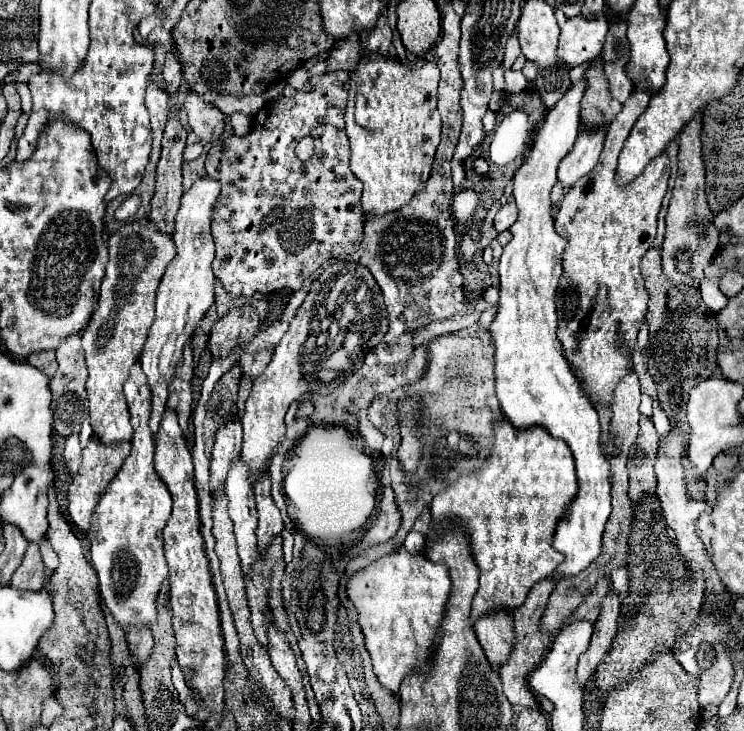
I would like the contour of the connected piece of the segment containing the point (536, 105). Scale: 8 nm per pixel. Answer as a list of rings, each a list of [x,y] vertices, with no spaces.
[[[525,90],[525,92],[509,96],[509,112],[511,110],[523,110],[523,112],[527,112],[531,128],[537,126],[543,120],[543,116],[545,116],[545,104],[541,102],[539,94],[533,92],[533,90]]]

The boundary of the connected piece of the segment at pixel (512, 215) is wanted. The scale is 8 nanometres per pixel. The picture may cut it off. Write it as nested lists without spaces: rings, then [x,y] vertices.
[[[507,202],[507,204],[497,212],[493,224],[495,224],[497,232],[505,232],[505,230],[509,230],[509,228],[515,224],[515,220],[517,220],[517,206],[515,206],[513,202]]]

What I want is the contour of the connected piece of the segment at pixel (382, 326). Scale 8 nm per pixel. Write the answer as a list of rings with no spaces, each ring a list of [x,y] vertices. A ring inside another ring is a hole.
[[[331,260],[325,268],[319,270],[319,274],[315,274],[311,290],[297,310],[289,332],[285,334],[285,338],[281,338],[267,370],[253,382],[253,390],[247,398],[245,414],[241,418],[241,460],[249,468],[251,484],[267,472],[273,454],[285,438],[283,418],[287,408],[309,392],[335,392],[337,386],[341,386],[363,366],[365,356],[387,334],[387,326],[389,322],[385,314],[383,294],[365,266]]]

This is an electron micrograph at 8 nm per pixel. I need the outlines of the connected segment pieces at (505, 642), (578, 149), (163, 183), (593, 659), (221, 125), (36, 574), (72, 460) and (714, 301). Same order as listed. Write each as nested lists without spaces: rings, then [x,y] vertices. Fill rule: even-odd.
[[[497,610],[487,616],[481,616],[473,626],[477,640],[493,668],[503,666],[513,650],[515,630],[513,616],[507,610]]]
[[[581,128],[573,150],[561,160],[559,166],[559,182],[563,184],[563,190],[569,190],[579,178],[587,176],[595,168],[603,142],[605,130],[597,130],[597,134],[585,134],[585,128]]]
[[[171,114],[165,122],[165,134],[163,134],[163,152],[161,160],[157,164],[157,186],[155,186],[155,196],[151,200],[151,214],[149,220],[163,232],[163,234],[173,234],[175,230],[175,214],[179,210],[181,202],[181,164],[183,164],[183,148],[187,140],[187,130],[181,126],[179,116]]]
[[[609,592],[601,606],[601,614],[595,622],[591,644],[587,652],[579,658],[579,664],[577,664],[577,684],[579,686],[587,684],[589,676],[595,672],[595,668],[603,662],[603,658],[611,650],[615,634],[617,634],[617,618],[619,618],[619,600],[615,592]]]
[[[181,92],[183,106],[189,116],[189,126],[201,142],[215,142],[225,130],[225,116],[215,106],[207,104],[199,94]]]
[[[29,544],[23,564],[11,578],[11,586],[19,590],[39,590],[43,586],[43,576],[45,576],[45,564],[41,560],[39,546]]]
[[[71,434],[69,438],[65,438],[65,450],[63,450],[67,468],[71,474],[75,474],[81,466],[81,446],[79,446],[79,436]]]
[[[705,279],[705,283],[709,284],[709,286],[700,286],[703,302],[709,310],[717,312],[717,310],[721,310],[727,304],[727,296],[720,291],[718,282],[715,282],[715,280],[709,281]]]

